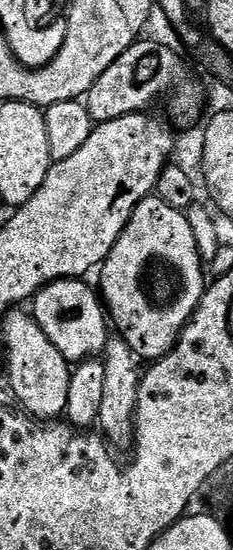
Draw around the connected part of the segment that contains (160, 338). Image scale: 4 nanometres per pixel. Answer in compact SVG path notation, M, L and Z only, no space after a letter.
M151 196L144 199L132 212L120 240L116 240L112 252L100 267L100 297L117 333L135 350L139 358L163 358L178 345L183 328L189 324L203 294L206 293L208 277L206 278L202 269L204 263L198 254L196 238L187 215L172 208L172 204L164 204L160 197Z

